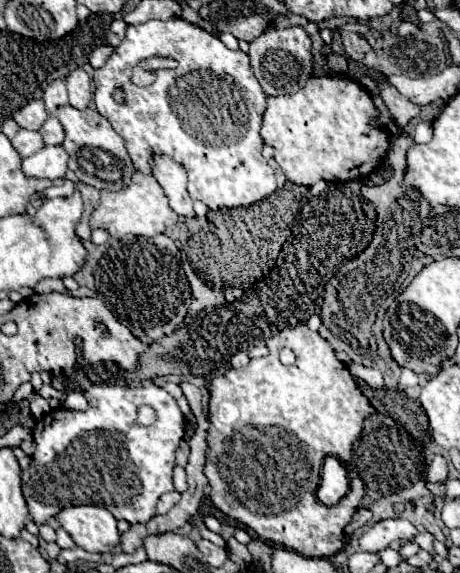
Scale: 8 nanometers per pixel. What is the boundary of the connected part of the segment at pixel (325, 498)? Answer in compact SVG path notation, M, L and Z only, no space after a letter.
M332 456L326 458L322 466L316 498L322 504L332 506L332 504L338 504L348 490L350 490L350 478L348 478L346 466L338 458L332 458Z

